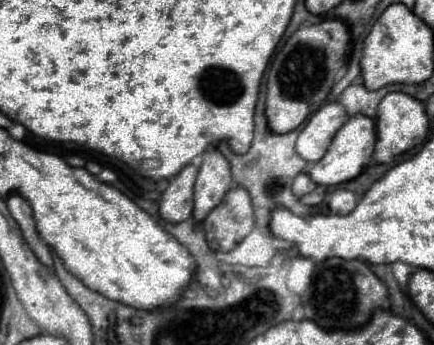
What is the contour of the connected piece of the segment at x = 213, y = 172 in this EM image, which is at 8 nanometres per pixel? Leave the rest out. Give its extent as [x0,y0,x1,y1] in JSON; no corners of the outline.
[193,146,233,222]

